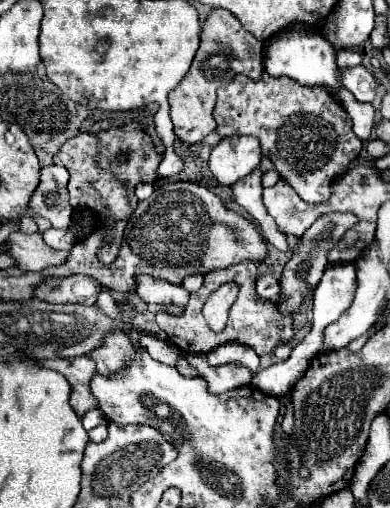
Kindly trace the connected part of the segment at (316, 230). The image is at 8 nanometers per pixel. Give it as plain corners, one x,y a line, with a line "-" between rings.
326,213
326,215
320,215
314,225
298,239
296,247
294,247
294,253
290,257
290,261
286,263
284,267
284,273
282,273
282,279
280,279
280,287
282,287
282,303
280,303
280,311
286,313
286,315
294,315
300,305
296,305
296,297
304,297
308,295
314,285
320,283
322,275
324,275
324,269
328,267
328,251
344,237
344,233
354,227
358,223
358,217
352,215
352,213

